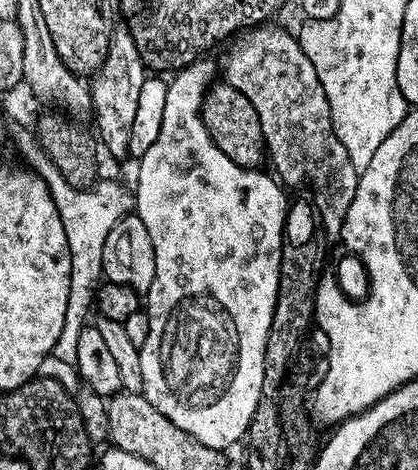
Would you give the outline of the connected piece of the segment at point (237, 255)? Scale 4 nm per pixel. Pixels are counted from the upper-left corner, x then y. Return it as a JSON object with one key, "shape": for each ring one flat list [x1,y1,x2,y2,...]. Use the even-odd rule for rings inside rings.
{"shape":[[186,67,176,74,174,81,168,82,167,107,163,107,163,127,159,131,159,139,151,143,146,153,139,158,141,166,137,169,137,187,135,186,135,216,143,219,147,227,147,235,151,235,153,254,155,255,155,279,147,294,147,312,149,314,149,330,147,339,139,346,141,351,141,370,143,371,143,387,141,393,157,408,175,427,179,427,187,435,199,443,212,449,228,450,244,438,249,430,251,419,255,415,255,407,263,400,263,355,267,347,267,335,271,331,271,319,275,311,275,303,279,295,279,279,281,278,281,242,285,239,285,214,287,212,286,190,272,176,257,173,256,168,235,164,219,147,215,147,213,138,201,121,203,89,197,86,196,68]]}

